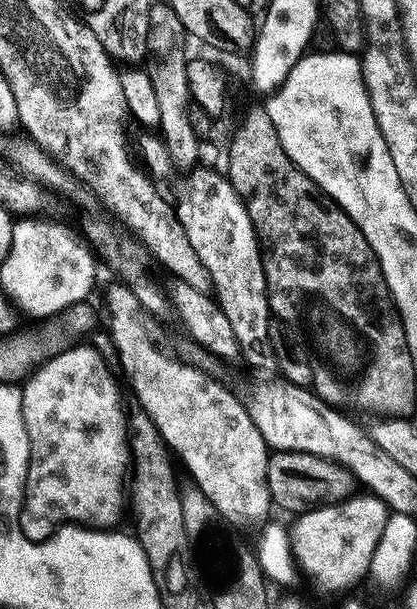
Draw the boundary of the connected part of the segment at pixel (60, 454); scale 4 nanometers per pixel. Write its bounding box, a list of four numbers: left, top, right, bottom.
[22,344,133,531]

